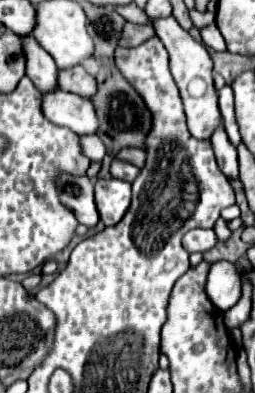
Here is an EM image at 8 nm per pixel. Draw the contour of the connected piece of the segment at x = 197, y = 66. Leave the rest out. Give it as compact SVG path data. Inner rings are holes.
M172 16L158 18L158 20L152 20L152 22L154 22L156 36L162 40L162 44L166 46L166 50L170 54L170 72L176 80L176 86L178 86L182 102L184 102L188 130L198 140L210 140L216 126L222 124L222 116L220 116L220 110L218 110L218 94L216 94L216 88L214 88L214 82L212 82L212 58L210 58L206 46L192 40L192 36L188 32L184 32L174 22Z

